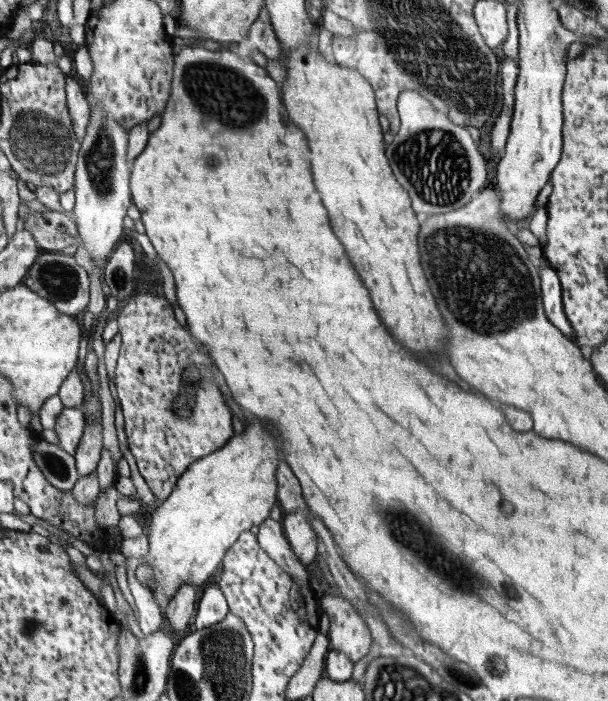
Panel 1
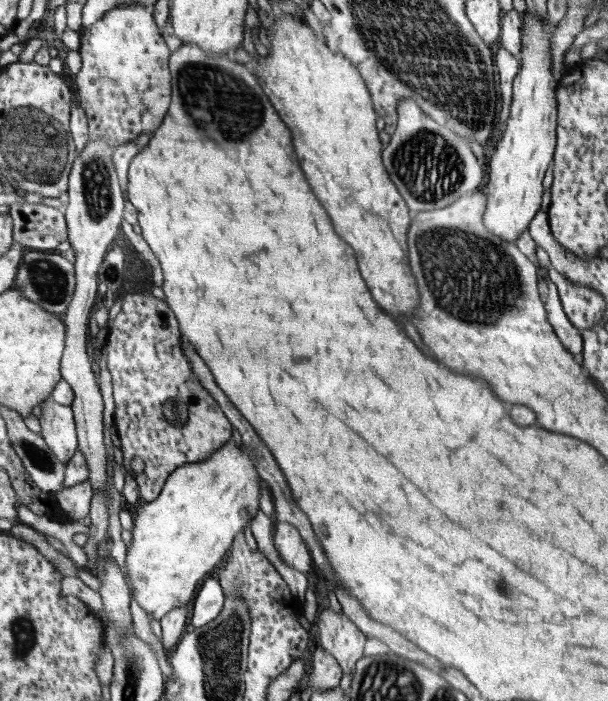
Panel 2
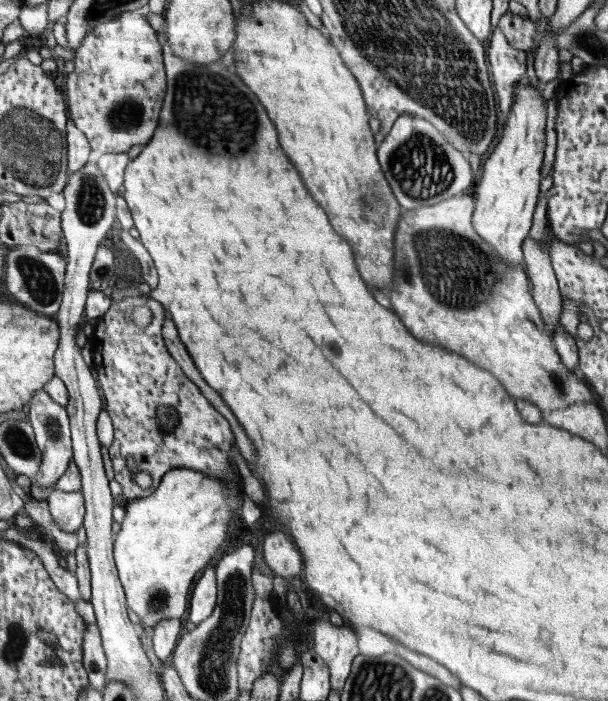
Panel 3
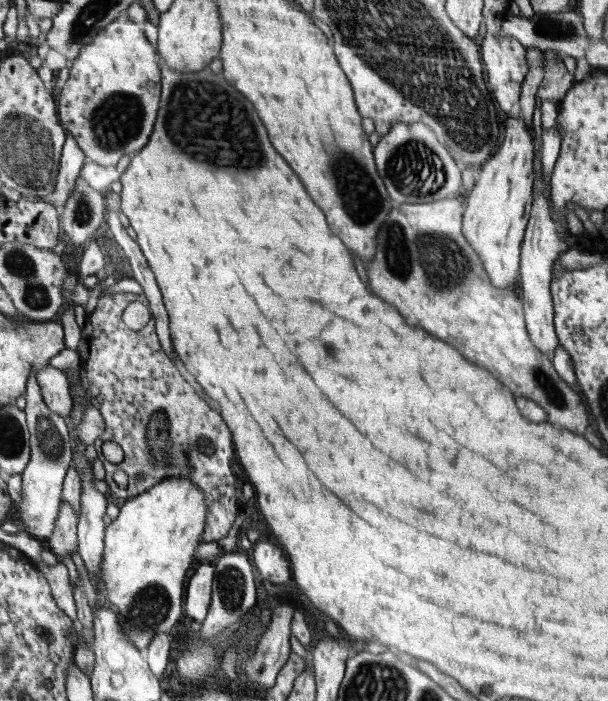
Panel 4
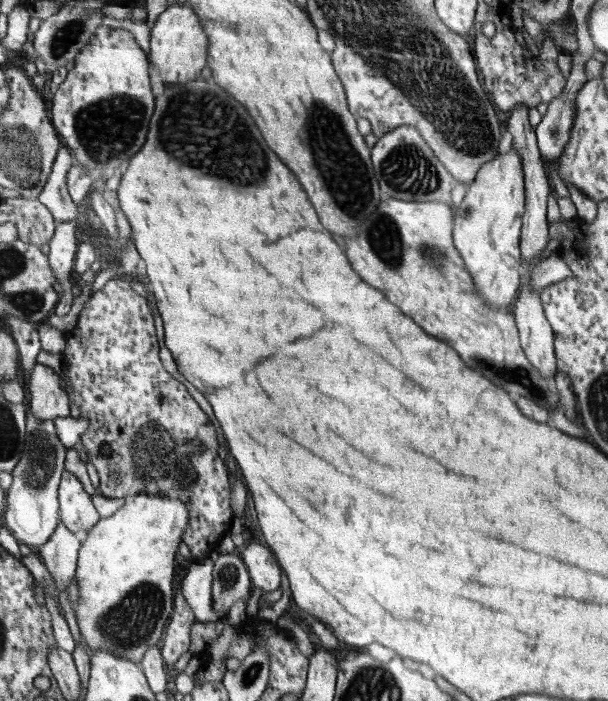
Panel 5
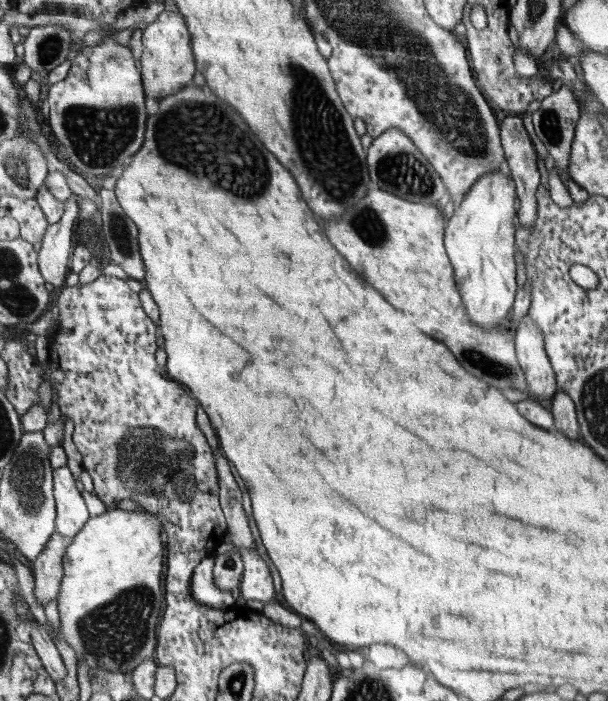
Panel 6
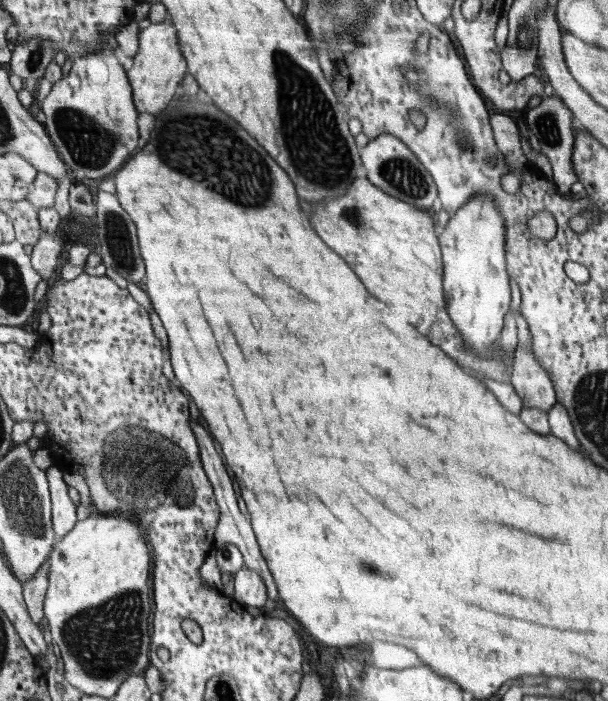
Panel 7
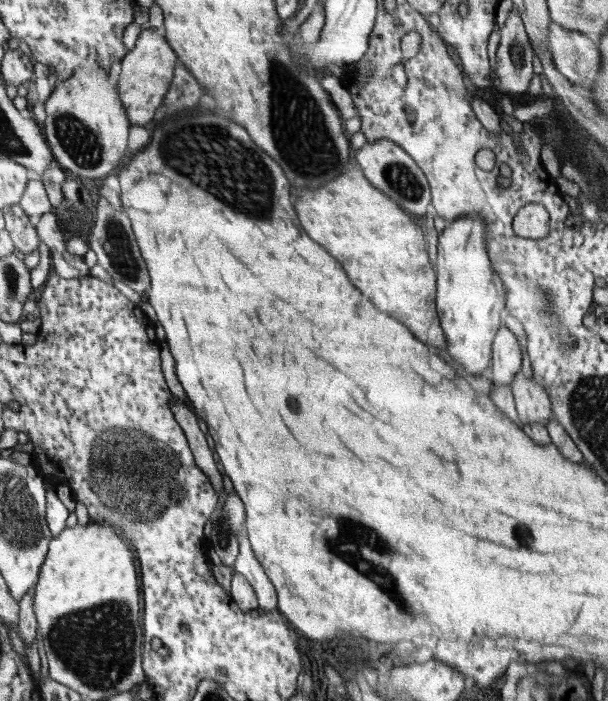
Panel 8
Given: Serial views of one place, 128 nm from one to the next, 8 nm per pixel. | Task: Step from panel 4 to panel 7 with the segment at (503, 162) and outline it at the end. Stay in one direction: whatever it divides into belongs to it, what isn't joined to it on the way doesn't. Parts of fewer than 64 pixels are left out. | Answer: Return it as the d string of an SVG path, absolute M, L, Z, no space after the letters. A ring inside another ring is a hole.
M490 195L474 197L465 206L457 209L441 233L445 265L444 289L449 315L461 331L465 346L479 355L490 352L490 348L496 344L502 328L505 328L504 316L507 316L510 306L510 274L506 263L505 236L505 218Z

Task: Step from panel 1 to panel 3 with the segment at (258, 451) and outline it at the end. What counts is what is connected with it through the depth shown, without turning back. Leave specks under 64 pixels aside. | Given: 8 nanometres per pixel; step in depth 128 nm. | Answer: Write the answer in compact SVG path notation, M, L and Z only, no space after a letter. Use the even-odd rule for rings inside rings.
M174 469L162 478L161 485L148 497L130 500L126 504L121 530L114 540L114 558L117 558L118 574L125 587L126 603L146 625L139 632L152 633L152 628L162 621L180 619L188 606L188 594L194 578L205 572L212 556L226 540L230 521L240 517L244 498L242 476L234 482L220 482L206 478L202 472Z

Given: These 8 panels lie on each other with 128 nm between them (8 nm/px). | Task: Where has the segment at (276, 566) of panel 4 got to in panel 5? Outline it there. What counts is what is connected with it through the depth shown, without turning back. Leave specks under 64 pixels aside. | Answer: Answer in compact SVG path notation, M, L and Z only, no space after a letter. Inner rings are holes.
M249 539L246 545L235 553L237 552L247 566L252 589L260 588L263 593L278 589L282 580L281 565L269 547L264 547L258 541Z

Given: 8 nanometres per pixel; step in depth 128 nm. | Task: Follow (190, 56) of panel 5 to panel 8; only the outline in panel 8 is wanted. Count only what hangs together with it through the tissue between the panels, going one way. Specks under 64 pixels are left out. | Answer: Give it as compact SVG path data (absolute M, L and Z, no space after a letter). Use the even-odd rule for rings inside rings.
M150 28L142 30L134 49L121 61L122 72L117 85L129 122L138 126L154 124L156 109L164 104L166 93L173 82L173 74L178 63L176 52L169 45L163 30Z

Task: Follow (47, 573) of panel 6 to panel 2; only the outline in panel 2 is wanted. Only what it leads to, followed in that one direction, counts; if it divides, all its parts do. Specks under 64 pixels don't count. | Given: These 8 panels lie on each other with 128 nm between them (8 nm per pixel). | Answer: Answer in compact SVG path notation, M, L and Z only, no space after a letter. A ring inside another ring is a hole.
M87 479L80 484L64 488L53 495L66 523L76 523L82 521L85 516L89 516L93 498L90 480Z

